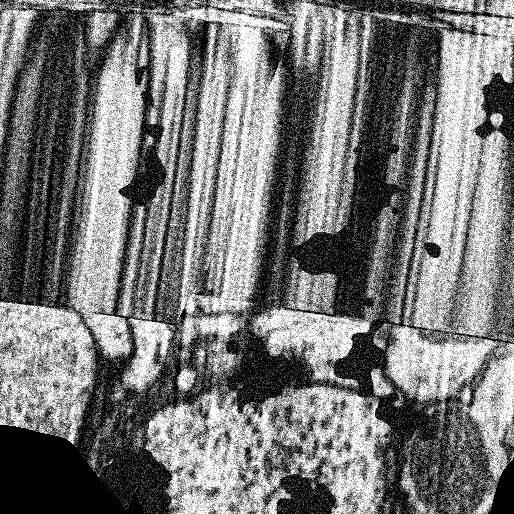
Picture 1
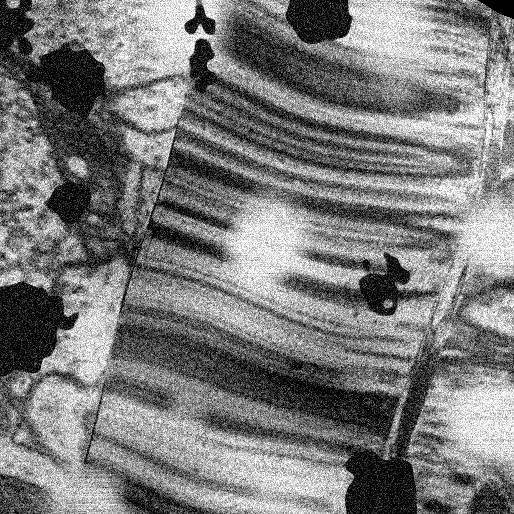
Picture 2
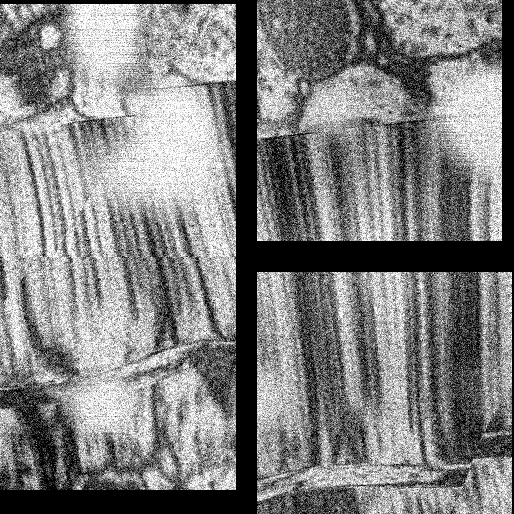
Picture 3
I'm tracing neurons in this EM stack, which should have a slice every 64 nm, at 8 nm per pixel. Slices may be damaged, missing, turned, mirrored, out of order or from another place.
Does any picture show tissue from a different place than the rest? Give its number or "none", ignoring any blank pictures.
none

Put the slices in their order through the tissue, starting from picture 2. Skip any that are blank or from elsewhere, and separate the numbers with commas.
2, 1, 3

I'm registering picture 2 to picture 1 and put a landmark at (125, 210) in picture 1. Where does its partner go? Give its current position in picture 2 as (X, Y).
(290, 153)

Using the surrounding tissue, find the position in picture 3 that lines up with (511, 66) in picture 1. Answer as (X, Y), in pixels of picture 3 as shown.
(364, 438)

